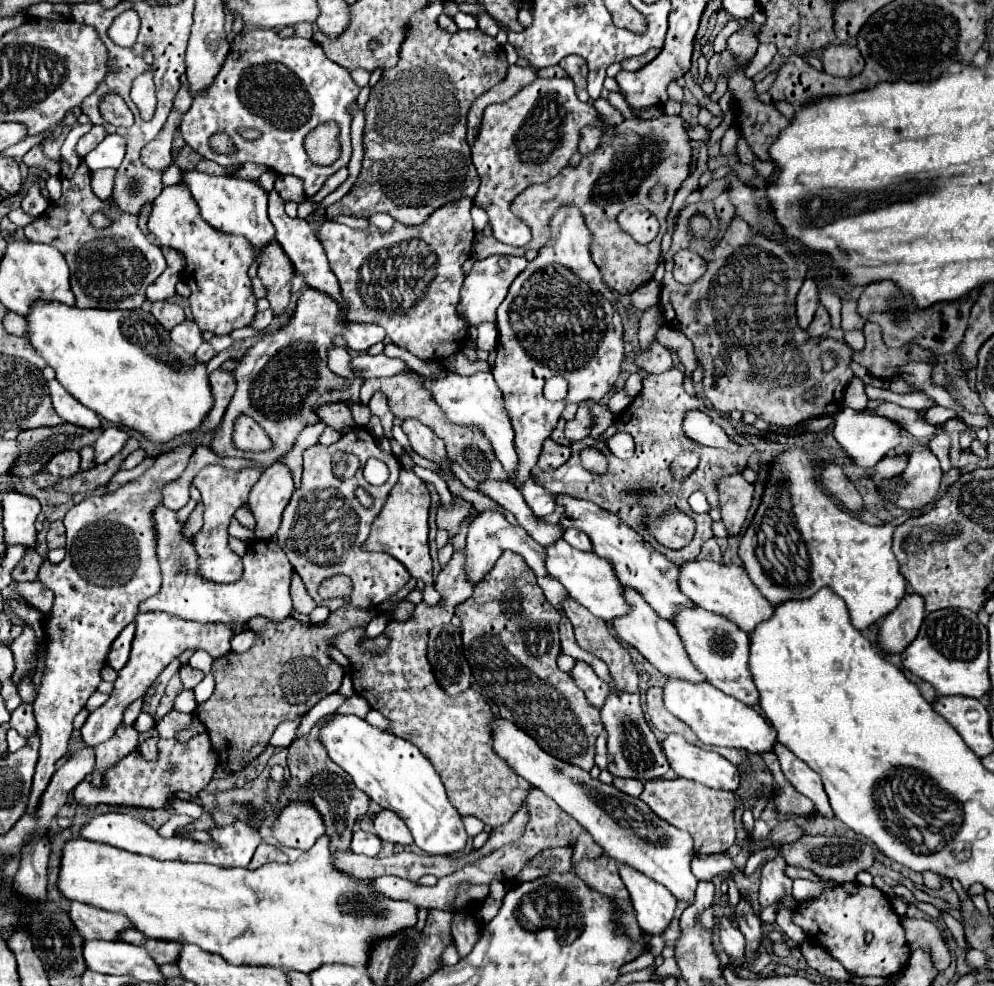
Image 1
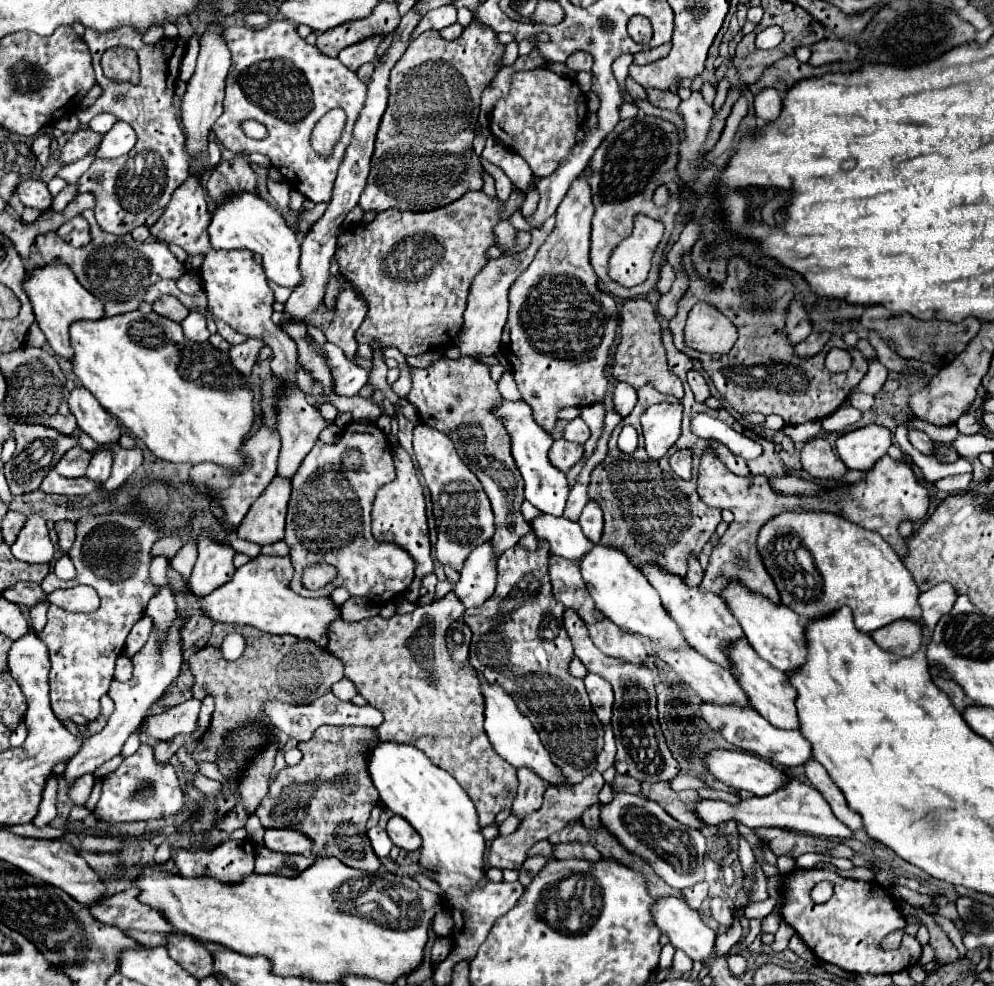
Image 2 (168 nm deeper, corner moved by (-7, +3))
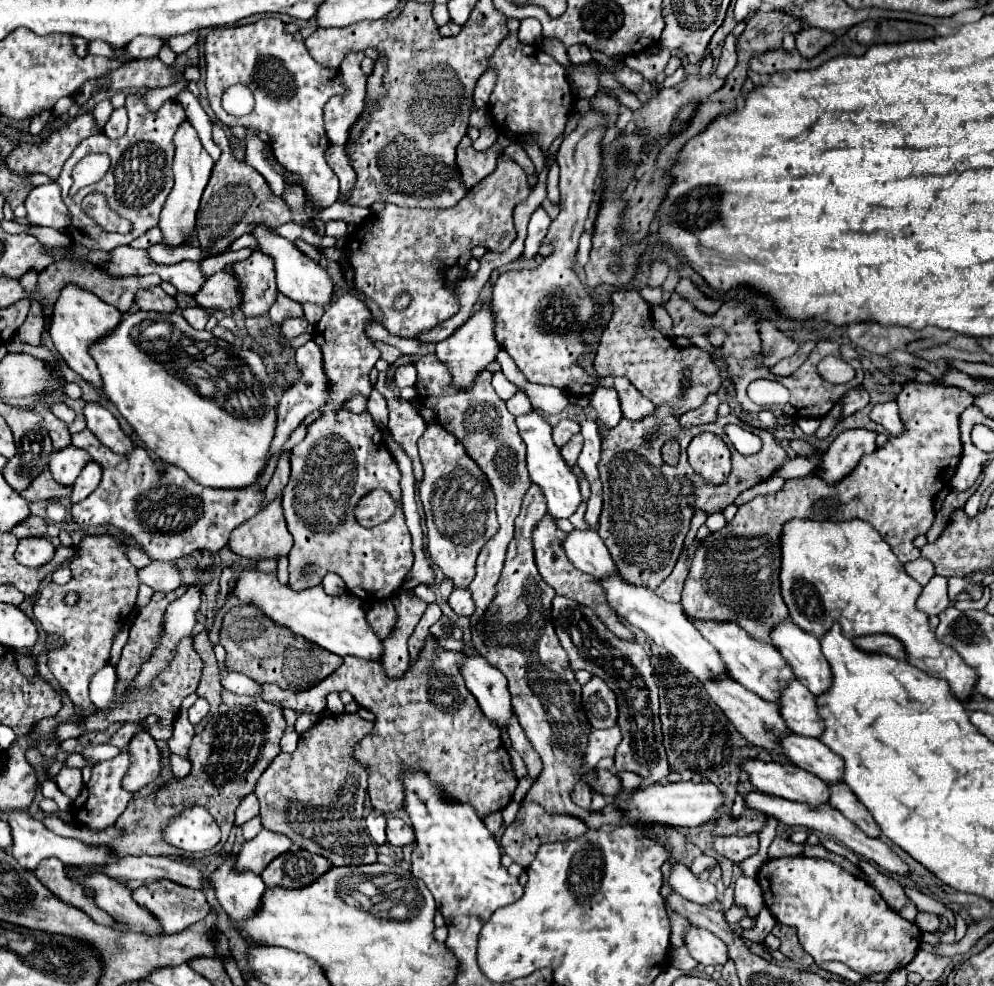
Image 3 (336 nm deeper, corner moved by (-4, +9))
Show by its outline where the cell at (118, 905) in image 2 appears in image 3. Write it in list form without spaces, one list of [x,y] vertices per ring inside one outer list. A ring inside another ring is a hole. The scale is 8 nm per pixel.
[[[161,879],[133,891],[133,899],[147,907],[165,927],[167,933],[181,933],[209,913],[209,903],[203,891],[181,887]]]

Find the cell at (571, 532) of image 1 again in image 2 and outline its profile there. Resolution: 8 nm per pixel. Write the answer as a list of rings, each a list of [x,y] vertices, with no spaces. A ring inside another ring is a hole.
[[[590,501],[590,503],[584,507],[584,511],[582,511],[578,523],[580,523],[584,535],[586,535],[592,543],[598,543],[598,541],[600,541],[604,521],[602,521],[602,511],[598,509],[598,505],[596,505],[594,501]]]

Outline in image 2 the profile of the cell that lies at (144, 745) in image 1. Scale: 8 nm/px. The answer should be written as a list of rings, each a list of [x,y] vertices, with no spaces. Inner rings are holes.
[[[146,743],[140,745],[140,749],[134,755],[126,757],[122,761],[122,765],[116,771],[108,773],[102,781],[104,781],[104,787],[102,787],[102,795],[100,795],[100,801],[96,805],[96,811],[98,811],[98,817],[102,821],[108,821],[108,823],[164,819],[168,815],[178,813],[184,807],[184,791],[178,783],[178,777],[176,777],[172,763],[158,763],[158,759],[154,759],[154,747],[146,745]],[[140,781],[150,781],[156,787],[152,797],[146,801],[134,801],[134,791],[136,791]]]

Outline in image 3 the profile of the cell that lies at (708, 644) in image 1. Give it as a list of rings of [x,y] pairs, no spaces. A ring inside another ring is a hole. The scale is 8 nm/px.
[[[789,681],[783,689],[779,713],[787,721],[787,727],[797,735],[819,739],[819,733],[823,733],[823,721],[819,721],[815,709],[815,695],[799,681]]]

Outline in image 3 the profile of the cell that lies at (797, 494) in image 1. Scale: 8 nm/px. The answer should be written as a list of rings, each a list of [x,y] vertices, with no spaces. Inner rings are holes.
[[[793,519],[783,529],[781,549],[781,595],[795,625],[807,633],[815,633],[819,639],[823,633],[829,633],[833,623],[843,627],[847,639],[891,635],[905,643],[911,665],[947,679],[959,701],[971,699],[975,693],[975,669],[971,669],[955,649],[949,649],[949,645],[943,645],[935,637],[927,615],[915,607],[923,587],[905,573],[889,545],[867,521],[831,523]]]

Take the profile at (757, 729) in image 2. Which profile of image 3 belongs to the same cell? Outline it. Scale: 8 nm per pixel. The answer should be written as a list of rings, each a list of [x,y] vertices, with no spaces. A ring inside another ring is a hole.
[[[791,733],[781,739],[781,747],[793,765],[799,765],[827,783],[843,781],[843,757],[831,753],[831,749],[827,749],[827,745],[823,745],[819,739]]]

